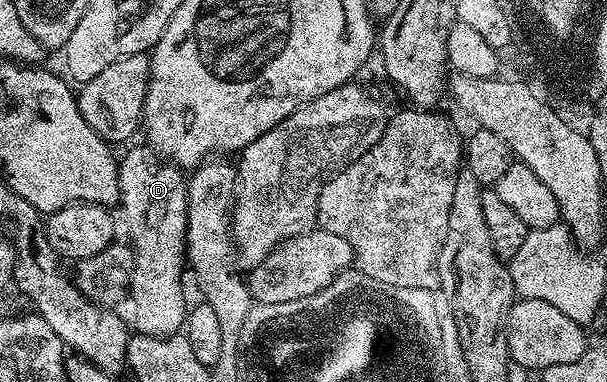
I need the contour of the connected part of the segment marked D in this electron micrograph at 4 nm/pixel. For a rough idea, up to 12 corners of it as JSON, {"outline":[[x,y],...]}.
{"outline":[[140,144],[119,163],[134,329],[184,329],[184,171]]}

